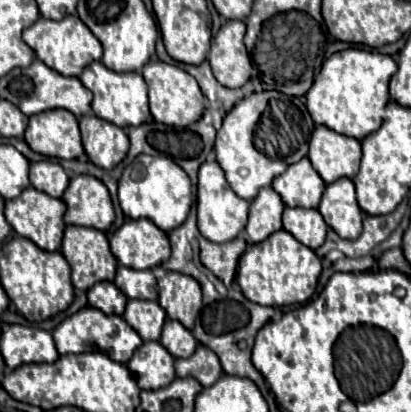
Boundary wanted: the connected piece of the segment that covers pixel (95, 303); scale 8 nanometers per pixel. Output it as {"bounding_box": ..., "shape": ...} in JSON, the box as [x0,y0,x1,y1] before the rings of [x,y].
{"bounding_box":[87,280,127,314],"shape":[[[107,280],[87,290],[87,298],[93,308],[99,308],[105,314],[123,314],[125,302],[127,302],[127,296],[123,296],[123,292],[115,288],[113,282],[107,282]]]}

